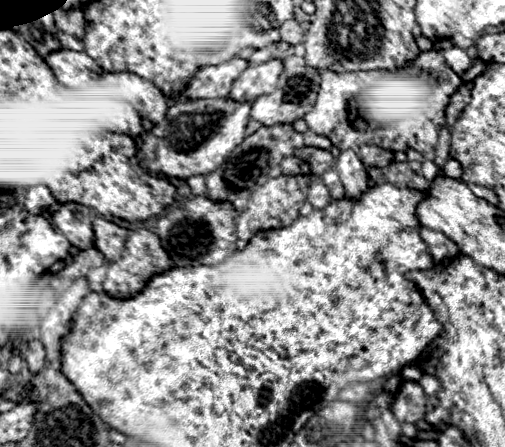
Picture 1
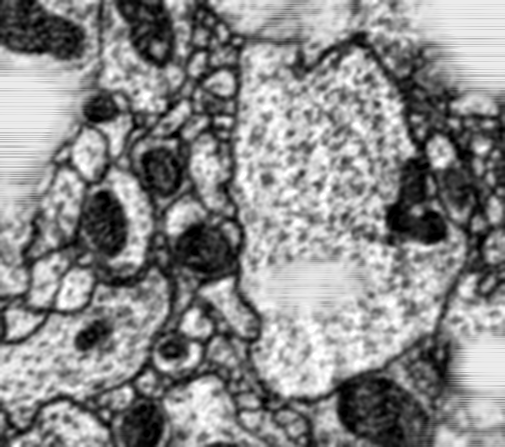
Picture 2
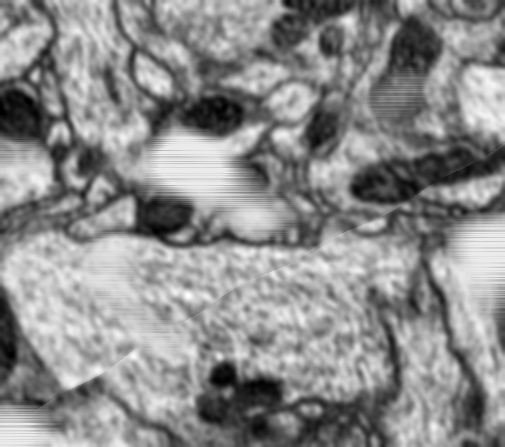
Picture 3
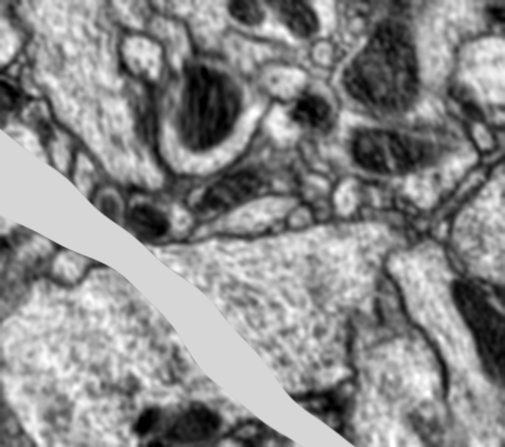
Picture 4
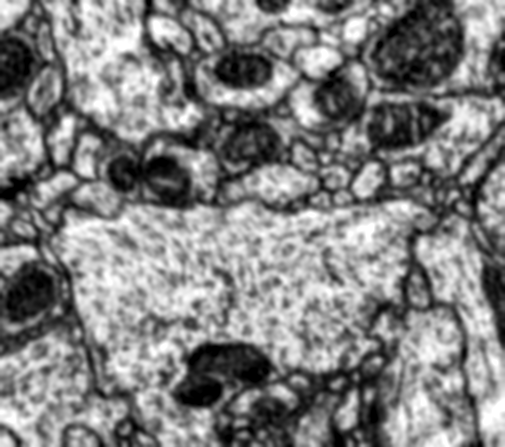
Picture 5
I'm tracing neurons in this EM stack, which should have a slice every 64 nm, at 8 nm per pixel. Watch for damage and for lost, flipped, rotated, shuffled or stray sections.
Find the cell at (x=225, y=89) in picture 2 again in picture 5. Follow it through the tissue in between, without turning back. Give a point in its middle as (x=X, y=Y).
(x=371, y=178)

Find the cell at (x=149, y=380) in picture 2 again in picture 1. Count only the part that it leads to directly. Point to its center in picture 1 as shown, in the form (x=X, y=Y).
(x=40, y=199)

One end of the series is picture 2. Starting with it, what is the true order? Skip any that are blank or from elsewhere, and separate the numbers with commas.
2, 3, 1, 4, 5

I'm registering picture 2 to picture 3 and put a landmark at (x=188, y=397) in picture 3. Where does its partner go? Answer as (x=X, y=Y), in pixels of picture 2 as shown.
(x=426, y=250)

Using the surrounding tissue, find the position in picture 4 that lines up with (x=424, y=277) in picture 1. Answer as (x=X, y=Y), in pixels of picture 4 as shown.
(x=358, y=319)

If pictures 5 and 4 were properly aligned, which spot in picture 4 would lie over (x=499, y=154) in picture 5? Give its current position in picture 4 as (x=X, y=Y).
(x=475, y=193)

